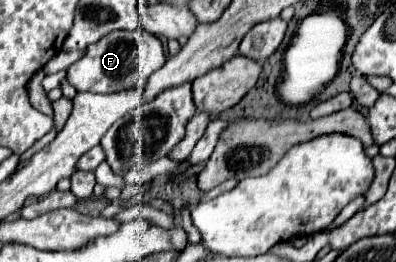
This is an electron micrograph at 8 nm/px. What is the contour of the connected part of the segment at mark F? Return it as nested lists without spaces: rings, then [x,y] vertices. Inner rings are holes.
[[[113,30],[99,42],[93,42],[89,44],[89,48],[85,48],[83,58],[69,66],[67,78],[77,90],[109,94],[127,90],[135,84],[143,84],[163,64],[163,44],[155,34],[149,34],[147,30]]]

